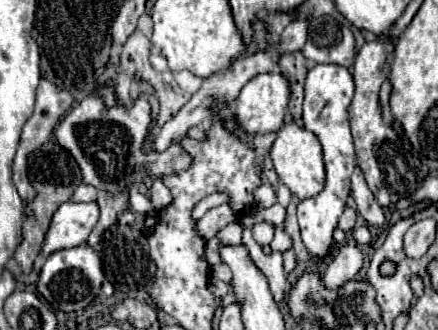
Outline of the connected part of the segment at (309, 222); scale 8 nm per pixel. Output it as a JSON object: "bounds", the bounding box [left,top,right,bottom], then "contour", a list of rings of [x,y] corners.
{"bounds":[298,65,356,257],"contour":[[[316,65],[306,75],[304,85],[304,103],[302,103],[302,121],[308,131],[312,131],[322,149],[324,149],[324,165],[326,165],[326,185],[320,195],[312,199],[304,199],[298,203],[298,223],[302,241],[312,257],[326,257],[334,243],[334,229],[342,211],[346,209],[346,201],[350,195],[350,175],[356,167],[354,143],[350,135],[350,117],[348,107],[354,97],[354,81],[346,67],[342,65]]]}

